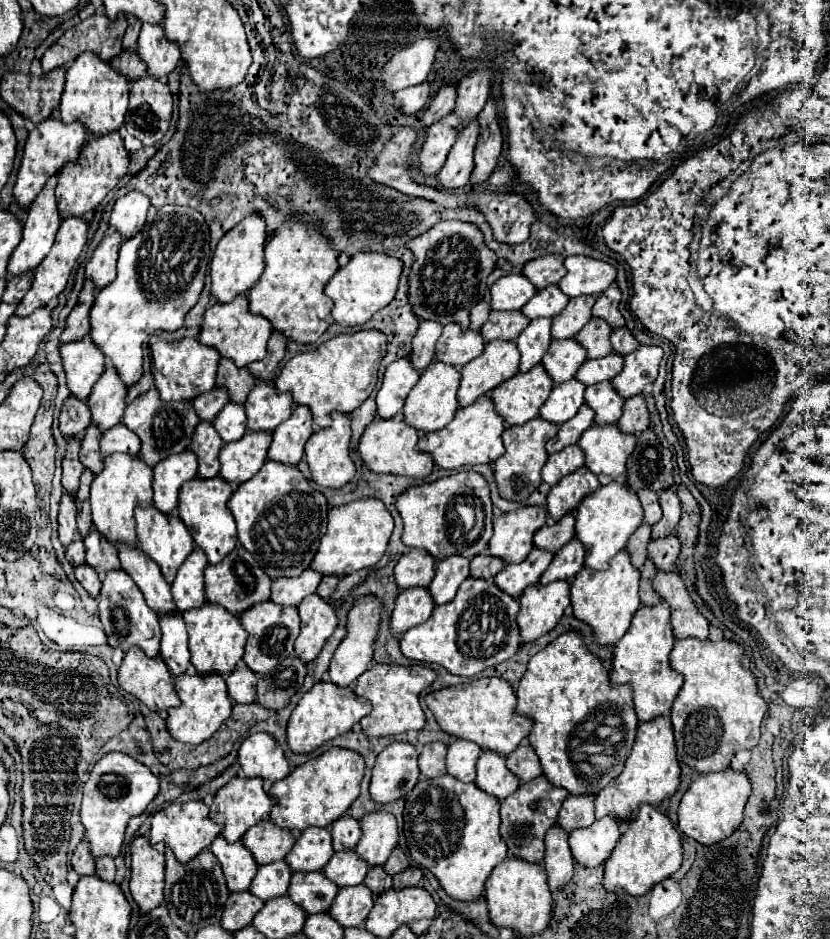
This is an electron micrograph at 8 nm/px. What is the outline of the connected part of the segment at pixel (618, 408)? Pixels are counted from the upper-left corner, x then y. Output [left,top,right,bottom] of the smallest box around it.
[586,381,624,425]

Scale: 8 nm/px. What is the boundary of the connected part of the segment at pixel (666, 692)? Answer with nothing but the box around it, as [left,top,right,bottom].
[612,601,682,721]

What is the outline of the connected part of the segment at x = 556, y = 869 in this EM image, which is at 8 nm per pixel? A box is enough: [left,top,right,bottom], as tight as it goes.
[544,825,574,889]

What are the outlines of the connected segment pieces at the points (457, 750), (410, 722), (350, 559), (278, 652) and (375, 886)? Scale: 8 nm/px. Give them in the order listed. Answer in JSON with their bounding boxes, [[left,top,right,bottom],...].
[[446,739,482,783],[356,663,436,737],[310,497,394,575],[240,601,300,673],[364,865,392,895]]

